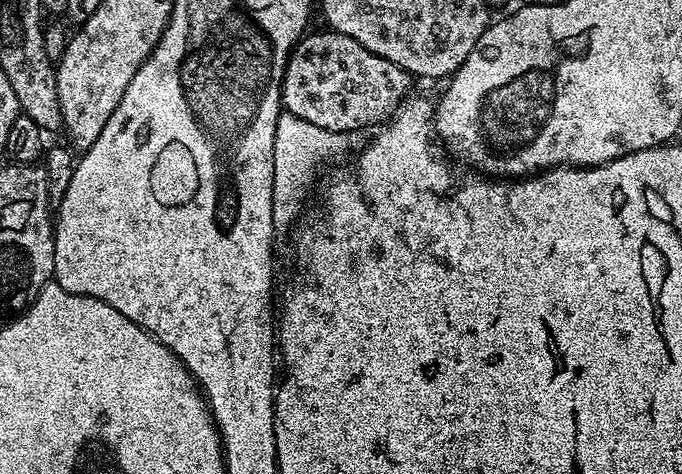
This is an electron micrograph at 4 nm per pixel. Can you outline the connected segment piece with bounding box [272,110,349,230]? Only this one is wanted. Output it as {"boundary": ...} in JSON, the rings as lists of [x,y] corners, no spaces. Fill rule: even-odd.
{"boundary":[[[290,110],[281,111],[274,130],[274,226],[277,230],[288,228],[300,216],[308,191],[316,180],[316,167],[336,156],[348,144],[349,137],[343,132],[322,130],[314,122],[298,118]]]}

